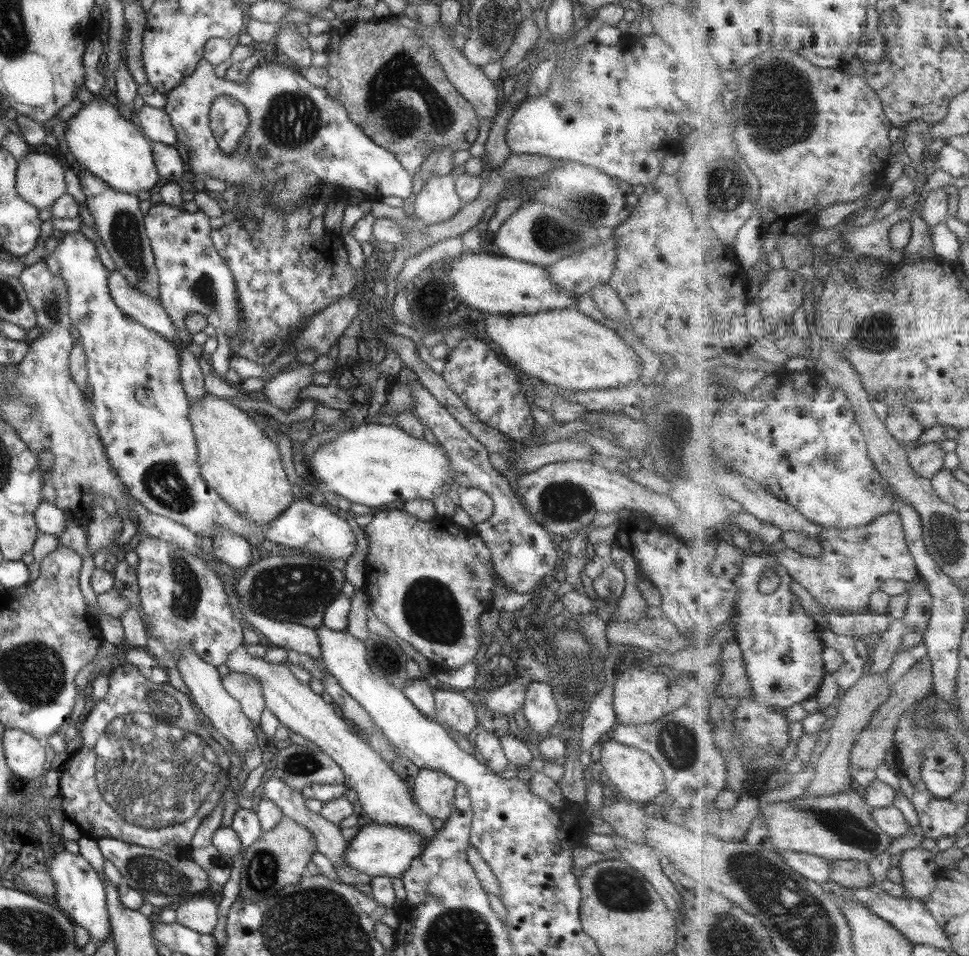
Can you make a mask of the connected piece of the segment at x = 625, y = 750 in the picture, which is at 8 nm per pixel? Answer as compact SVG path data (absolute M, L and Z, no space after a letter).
M613 740L603 742L599 752L597 763L605 773L606 783L612 787L617 796L648 807L648 803L655 796L662 795L666 782L658 764L648 754Z

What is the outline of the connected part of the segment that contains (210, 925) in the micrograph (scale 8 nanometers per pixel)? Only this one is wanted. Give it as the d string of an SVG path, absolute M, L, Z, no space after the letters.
M199 893L175 909L175 923L199 934L211 935L217 922L217 896Z

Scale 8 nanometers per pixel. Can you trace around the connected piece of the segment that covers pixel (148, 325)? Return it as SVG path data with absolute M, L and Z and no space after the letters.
M117 270L109 273L107 286L109 294L119 310L147 330L160 334L170 343L177 344L176 326L161 306L158 298L150 299L147 295L139 293L138 290L129 286L125 277Z

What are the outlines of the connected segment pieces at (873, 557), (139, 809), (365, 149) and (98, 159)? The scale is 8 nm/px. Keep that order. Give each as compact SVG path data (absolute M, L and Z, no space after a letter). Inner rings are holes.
M895 510L878 516L867 526L845 530L823 527L820 534L821 558L786 547L774 553L778 562L819 602L826 612L847 614L870 612L870 598L889 579L917 579L916 566L907 544L900 513Z
M121 662L117 668L111 668L108 675L107 692L94 700L91 712L85 720L78 724L78 734L81 736L81 747L70 753L57 770L60 771L58 794L61 797L59 805L66 820L71 821L79 830L82 836L87 838L114 838L132 845L151 848L168 854L168 856L185 859L189 854L189 846L196 828L201 819L218 803L218 798L223 791L232 790L233 779L229 780L229 772L234 771L234 761L226 754L226 751L210 735L207 729L202 727L201 721L193 714L190 700L186 695L177 691L168 682L155 684L149 682L138 668L129 663Z
M201 57L201 60L197 63L195 70L187 76L183 81L175 88L171 89L169 94L166 95L165 106L162 109L165 111L165 114L169 117L171 126L175 131L176 138L181 142L183 146L185 146L185 150L187 150L188 160L186 163L187 170L191 172L191 174L195 175L197 180L204 180L206 176L209 178L217 178L221 182L227 186L238 185L244 186L244 188L248 188L248 190L252 190L252 192L256 192L258 188L264 188L264 186L272 186L272 184L281 184L281 182L285 182L285 178L290 176L290 174L294 170L308 170L308 172L312 172L313 176L317 178L320 184L325 184L325 186L329 186L332 190L332 194L334 195L331 200L333 201L342 201L348 198L349 192L355 192L355 190L359 190L365 196L365 200L373 203L374 201L381 200L381 198L385 196L397 196L397 198L402 198L403 200L410 196L411 192L411 177L412 175L407 174L407 171L399 164L399 161L392 155L388 150L385 150L383 147L377 146L354 122L349 120L345 109L339 102L333 100L333 98L327 97L327 94L324 89L315 88L315 86L311 86L305 78L302 78L299 75L298 70L293 68L283 67L282 65L277 65L275 63L265 62L259 66L255 66L252 68L251 72L247 75L247 78L241 82L241 84L236 84L235 82L229 82L229 80L225 80L224 78L216 77L213 73L213 66L209 64L207 60ZM220 95L229 95L235 99L235 101L239 101L243 108L245 109L247 115L247 128L245 132L239 137L238 145L234 150L233 154L227 156L223 154L216 145L215 139L212 137L210 127L208 124L208 108L211 105L211 102Z
M104 98L85 102L65 121L64 139L73 160L113 190L135 196L146 196L155 184L150 140L133 125L129 116L111 106Z

